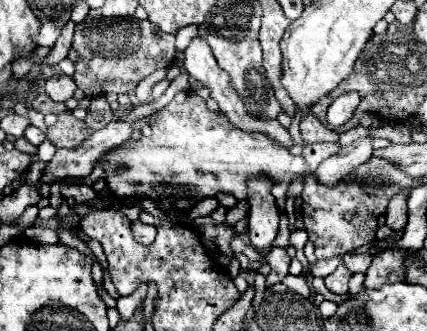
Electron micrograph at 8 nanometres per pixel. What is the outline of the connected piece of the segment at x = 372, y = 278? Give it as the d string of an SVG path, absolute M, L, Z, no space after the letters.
M386 249L380 255L376 255L372 265L366 271L364 287L366 289L380 289L380 285L386 285L388 281L394 283L394 281L404 279L402 259L404 259L404 251L400 251L400 249Z

